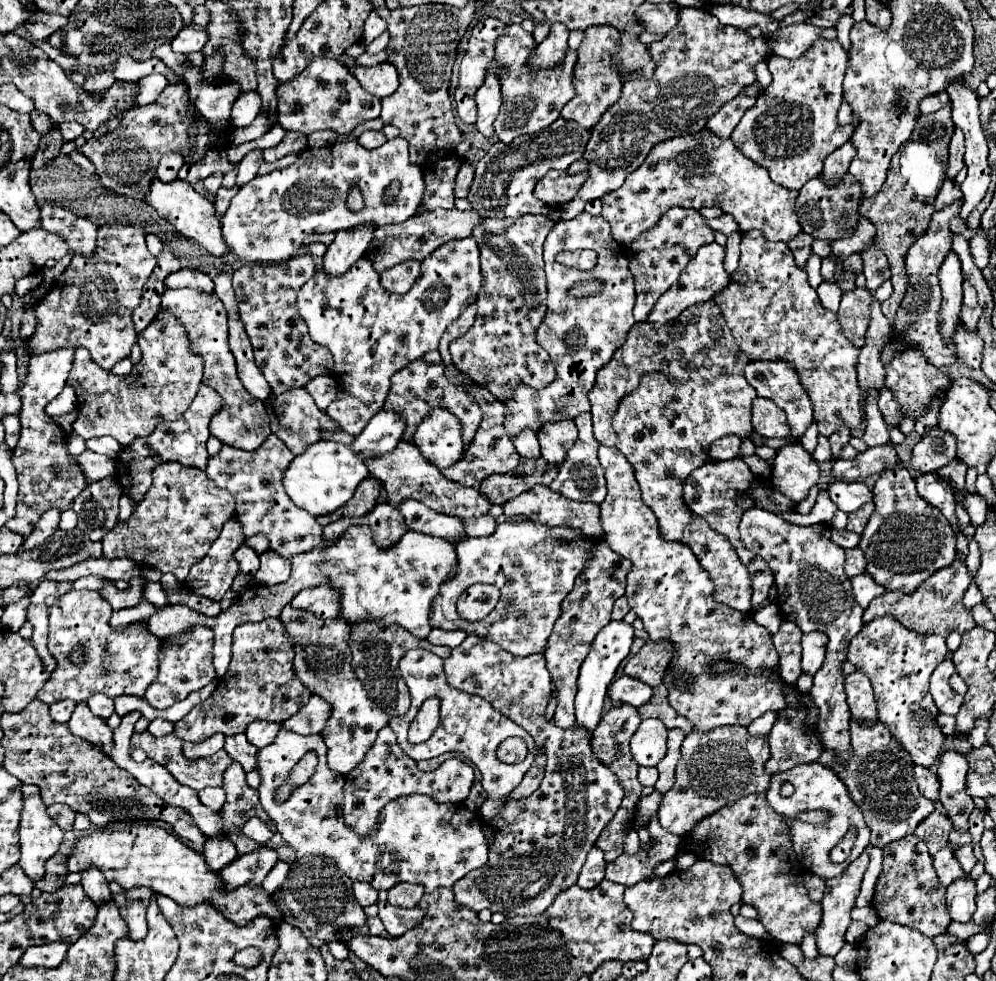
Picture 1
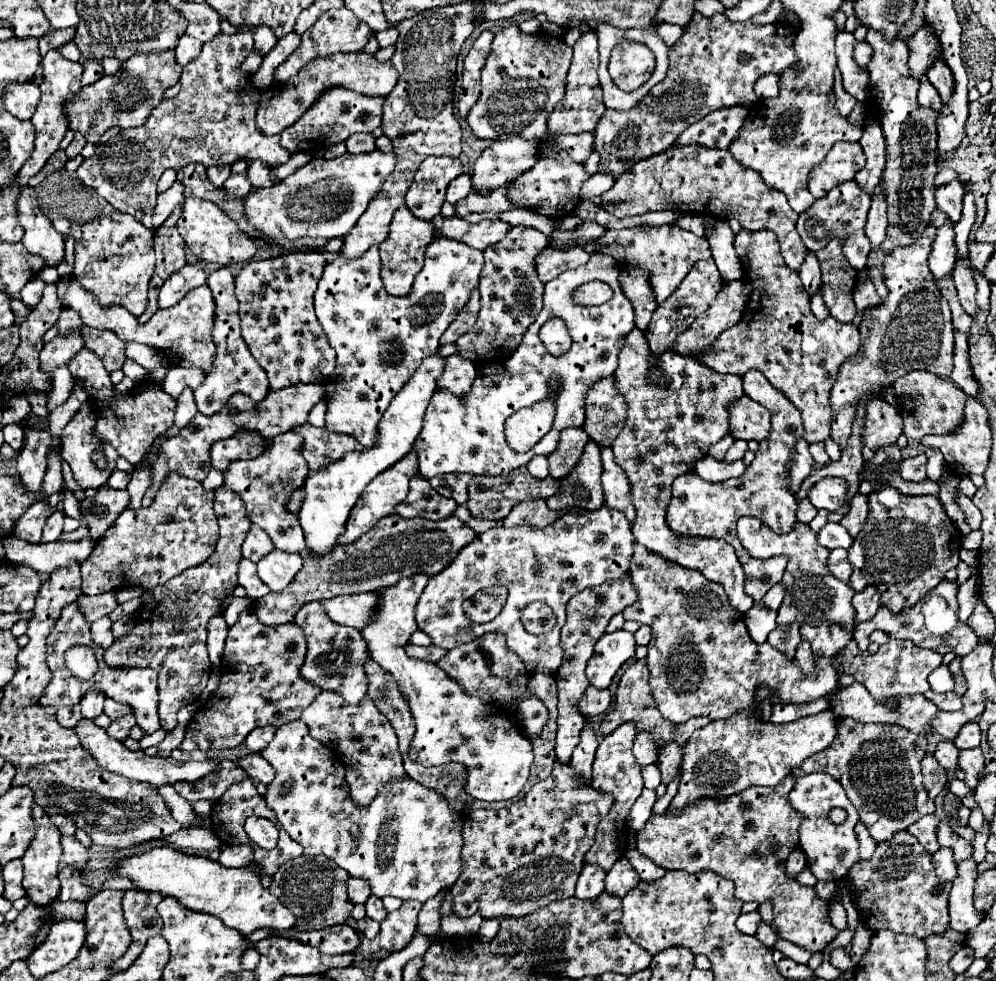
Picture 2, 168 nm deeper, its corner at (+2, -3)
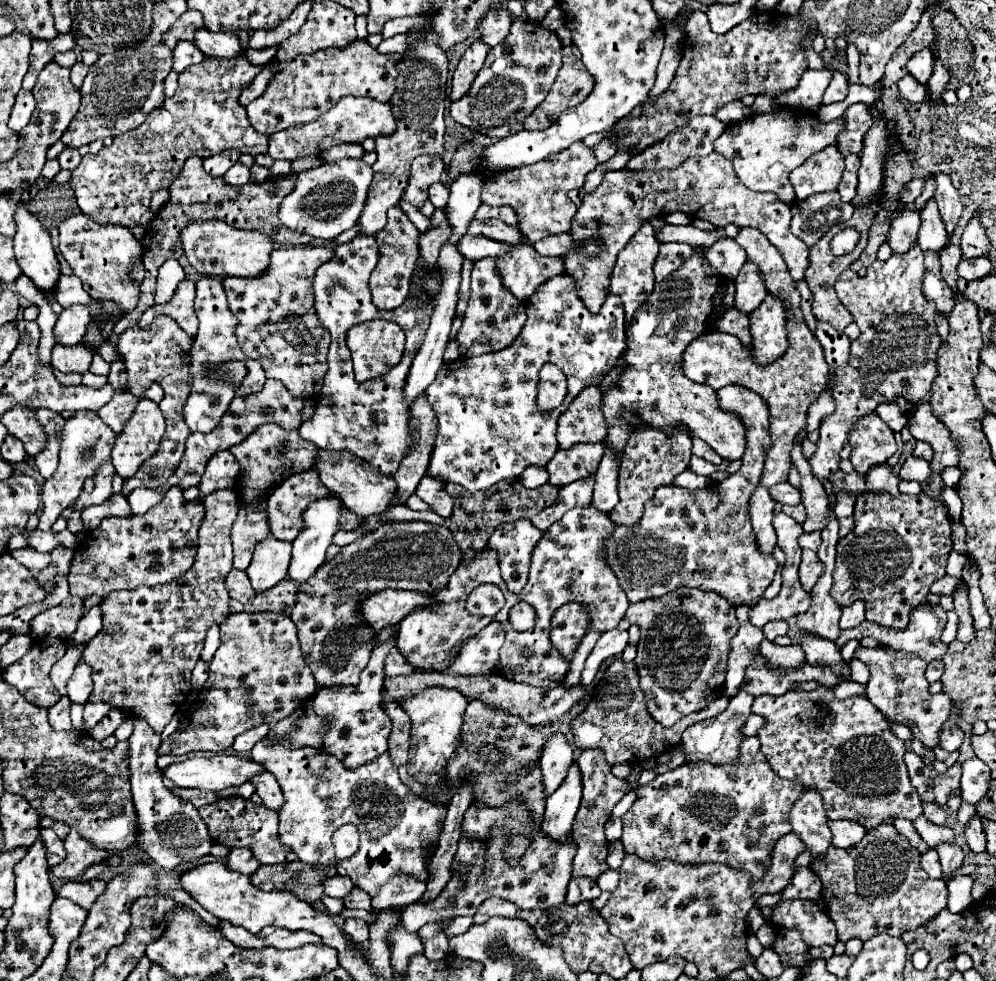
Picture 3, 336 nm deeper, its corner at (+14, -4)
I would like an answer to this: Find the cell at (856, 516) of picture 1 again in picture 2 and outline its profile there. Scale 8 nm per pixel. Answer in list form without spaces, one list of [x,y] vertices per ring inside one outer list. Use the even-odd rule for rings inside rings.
[[[856,494],[852,498],[852,504],[850,504],[850,512],[848,516],[844,516],[844,520],[840,522],[848,534],[854,538],[860,530],[862,530],[862,524],[866,522],[868,518],[868,496],[862,496],[862,494]]]

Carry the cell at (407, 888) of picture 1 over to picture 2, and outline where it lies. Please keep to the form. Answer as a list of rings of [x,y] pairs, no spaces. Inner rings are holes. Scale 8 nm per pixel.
[[[408,900],[402,902],[402,906],[394,912],[390,912],[386,916],[386,920],[382,922],[380,928],[380,948],[386,950],[388,954],[392,952],[400,952],[402,948],[406,948],[416,932],[418,926],[418,912],[420,912],[422,904]]]

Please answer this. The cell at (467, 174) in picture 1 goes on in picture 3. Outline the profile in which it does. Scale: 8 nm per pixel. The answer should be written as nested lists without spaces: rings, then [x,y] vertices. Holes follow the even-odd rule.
[[[438,181],[436,185],[430,185],[430,189],[428,189],[428,199],[434,203],[436,209],[440,209],[440,207],[444,207],[444,205],[448,203],[448,193],[450,193],[448,185]]]

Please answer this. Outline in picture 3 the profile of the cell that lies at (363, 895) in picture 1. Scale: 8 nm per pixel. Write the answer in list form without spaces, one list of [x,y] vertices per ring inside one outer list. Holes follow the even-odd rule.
[[[334,875],[332,879],[326,879],[326,881],[324,881],[324,891],[326,891],[326,895],[336,897],[336,899],[348,897],[348,893],[352,893],[352,889],[354,889],[352,879],[342,877],[342,875]]]

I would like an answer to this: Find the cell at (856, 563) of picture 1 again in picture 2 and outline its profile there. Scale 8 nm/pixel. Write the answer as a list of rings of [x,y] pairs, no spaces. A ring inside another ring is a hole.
[[[832,550],[828,560],[826,560],[826,566],[828,566],[828,572],[832,576],[836,576],[838,580],[842,582],[848,582],[848,576],[852,574],[850,570],[850,564],[848,564],[848,558],[846,558],[846,550]]]

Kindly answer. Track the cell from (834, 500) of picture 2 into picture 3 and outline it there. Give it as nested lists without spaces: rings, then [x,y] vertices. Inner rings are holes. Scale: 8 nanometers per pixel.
[[[788,481],[778,483],[778,485],[772,485],[772,487],[770,487],[770,495],[772,495],[776,501],[784,503],[784,505],[798,505],[798,503],[802,501],[800,489],[792,487]]]

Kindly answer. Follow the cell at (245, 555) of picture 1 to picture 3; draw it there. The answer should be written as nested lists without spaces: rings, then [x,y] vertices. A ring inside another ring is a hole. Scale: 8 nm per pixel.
[[[232,569],[228,573],[228,577],[226,577],[226,589],[228,589],[230,597],[238,599],[240,603],[248,603],[256,595],[256,591],[250,585],[250,579],[248,579],[246,571],[240,571],[240,569]]]

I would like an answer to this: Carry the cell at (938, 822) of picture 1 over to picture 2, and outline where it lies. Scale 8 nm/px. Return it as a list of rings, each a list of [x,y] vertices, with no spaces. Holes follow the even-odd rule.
[[[930,814],[930,816],[924,816],[924,818],[920,818],[918,822],[914,822],[910,828],[908,828],[908,832],[912,834],[912,836],[916,836],[918,838],[918,842],[930,852],[930,854],[934,854],[940,846],[938,846],[938,840],[936,840],[936,822],[940,822],[934,814]]]

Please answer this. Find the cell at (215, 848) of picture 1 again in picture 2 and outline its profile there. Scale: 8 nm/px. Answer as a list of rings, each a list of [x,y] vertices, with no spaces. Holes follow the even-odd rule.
[[[226,846],[222,848],[218,862],[226,868],[242,868],[254,862],[254,850],[250,846]]]

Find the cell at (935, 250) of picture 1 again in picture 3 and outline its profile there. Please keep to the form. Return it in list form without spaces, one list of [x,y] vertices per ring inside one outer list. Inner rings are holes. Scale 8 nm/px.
[[[912,245],[908,253],[892,253],[888,261],[876,259],[864,277],[846,269],[836,281],[836,293],[860,327],[860,337],[850,343],[848,363],[834,371],[834,379],[828,389],[834,397],[836,409],[832,415],[822,419],[818,429],[818,449],[810,459],[812,471],[818,479],[826,479],[838,471],[838,453],[846,445],[848,433],[860,417],[872,413],[880,403],[894,401],[896,395],[904,395],[908,401],[920,401],[932,387],[940,337],[934,323],[936,307],[922,293],[922,259],[922,249]]]

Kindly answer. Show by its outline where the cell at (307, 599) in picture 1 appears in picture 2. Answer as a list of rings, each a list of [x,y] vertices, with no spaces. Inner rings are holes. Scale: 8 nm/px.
[[[364,592],[364,594],[336,596],[332,600],[322,600],[322,604],[334,622],[362,630],[376,616],[378,594],[376,592]]]

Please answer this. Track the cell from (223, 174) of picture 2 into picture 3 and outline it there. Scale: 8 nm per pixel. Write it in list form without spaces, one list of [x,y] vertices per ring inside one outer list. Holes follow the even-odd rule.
[[[236,151],[216,153],[208,159],[204,159],[204,169],[206,169],[206,173],[212,173],[214,177],[222,177],[238,161],[238,157],[240,157],[240,153],[236,153]]]

